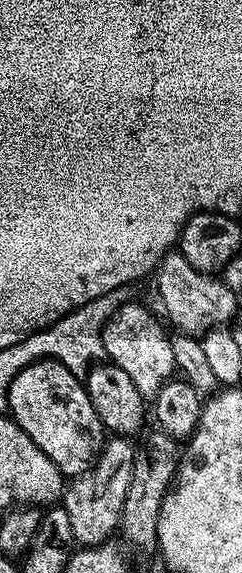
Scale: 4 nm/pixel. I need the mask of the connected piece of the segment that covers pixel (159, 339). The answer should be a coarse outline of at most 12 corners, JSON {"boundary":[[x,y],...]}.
{"boundary":[[141,303],[103,326],[104,355],[154,399],[176,371],[168,331]]}

